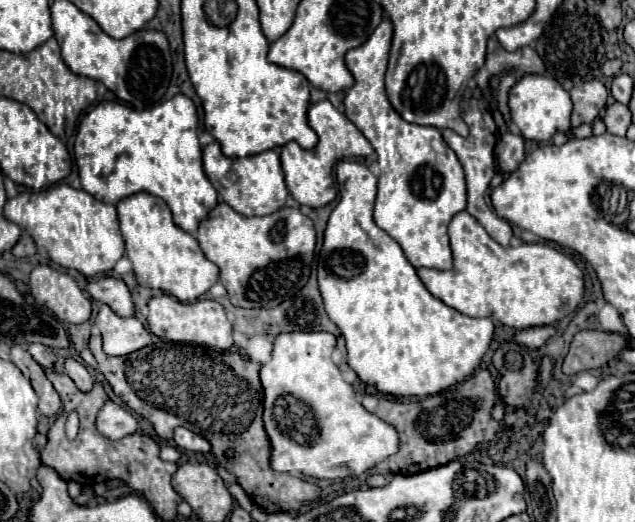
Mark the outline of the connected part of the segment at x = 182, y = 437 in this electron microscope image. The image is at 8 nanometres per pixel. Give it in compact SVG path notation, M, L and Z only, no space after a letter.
M175 428L175 438L173 440L185 452L201 452L201 454L211 452L211 444L203 436L199 436L199 434L195 434L187 428Z

